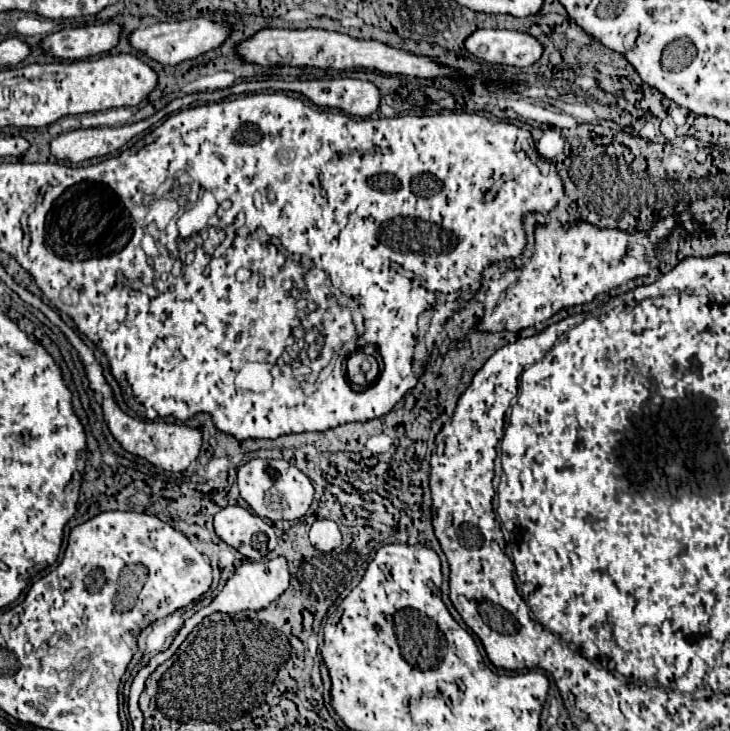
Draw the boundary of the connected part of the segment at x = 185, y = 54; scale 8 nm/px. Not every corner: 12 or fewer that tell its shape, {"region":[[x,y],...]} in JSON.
{"region":[[209,19],[135,29],[129,45],[177,65],[223,45],[227,23]]}

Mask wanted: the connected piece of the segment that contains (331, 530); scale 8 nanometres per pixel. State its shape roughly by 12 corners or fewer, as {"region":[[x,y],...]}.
{"region":[[315,521],[309,541],[315,549],[329,553],[341,545],[335,521]]}

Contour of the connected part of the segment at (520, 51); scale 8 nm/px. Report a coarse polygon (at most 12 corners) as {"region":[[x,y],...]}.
{"region":[[477,29],[463,45],[483,61],[529,67],[543,53],[535,37]]}

